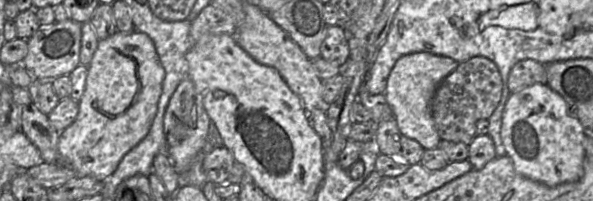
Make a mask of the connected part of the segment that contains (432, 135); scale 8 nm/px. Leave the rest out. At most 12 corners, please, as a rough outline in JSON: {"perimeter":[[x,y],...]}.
{"perimeter":[[430,52],[403,55],[385,91],[400,131],[439,147],[432,115],[439,84],[457,67]]}

